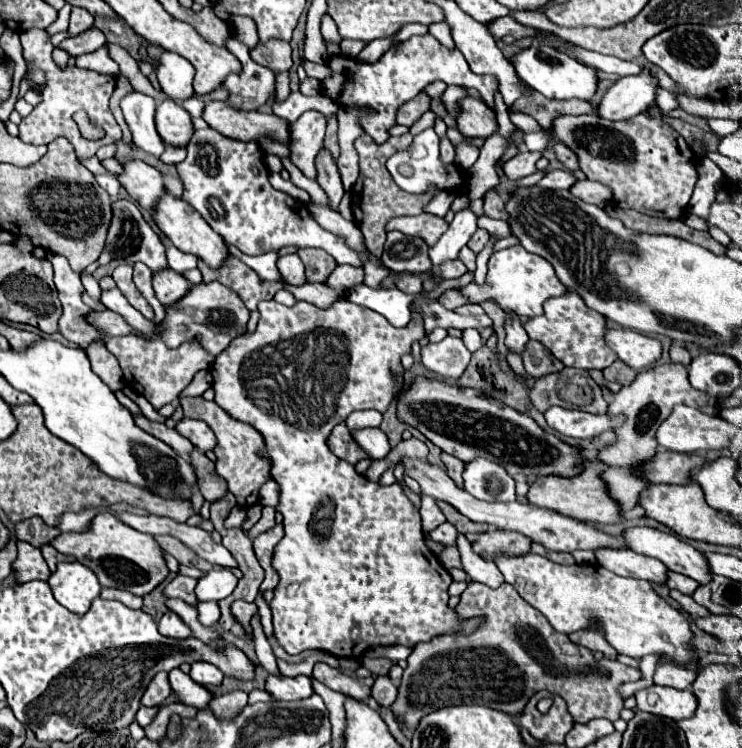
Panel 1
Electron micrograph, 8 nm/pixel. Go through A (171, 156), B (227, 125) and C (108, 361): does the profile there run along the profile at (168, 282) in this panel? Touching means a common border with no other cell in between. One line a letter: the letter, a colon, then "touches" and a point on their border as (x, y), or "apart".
A: apart
B: apart
C: apart

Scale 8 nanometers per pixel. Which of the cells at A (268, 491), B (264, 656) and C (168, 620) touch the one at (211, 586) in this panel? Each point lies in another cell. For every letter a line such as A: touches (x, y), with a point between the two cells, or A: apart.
A: apart
B: apart
C: apart

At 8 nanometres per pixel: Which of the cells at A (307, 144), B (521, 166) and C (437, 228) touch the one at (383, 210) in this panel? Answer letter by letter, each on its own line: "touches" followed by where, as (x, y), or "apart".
A: apart
B: apart
C: touches (401, 216)

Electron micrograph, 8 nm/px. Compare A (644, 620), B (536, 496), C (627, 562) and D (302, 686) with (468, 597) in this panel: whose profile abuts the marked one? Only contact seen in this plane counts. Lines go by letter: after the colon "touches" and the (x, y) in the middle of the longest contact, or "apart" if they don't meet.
A: touches (534, 608)
B: apart
C: apart
D: apart

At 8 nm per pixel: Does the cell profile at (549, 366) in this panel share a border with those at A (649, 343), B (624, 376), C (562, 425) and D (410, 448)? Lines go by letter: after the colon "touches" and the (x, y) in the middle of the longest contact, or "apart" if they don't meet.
A: apart
B: apart
C: apart
D: apart

